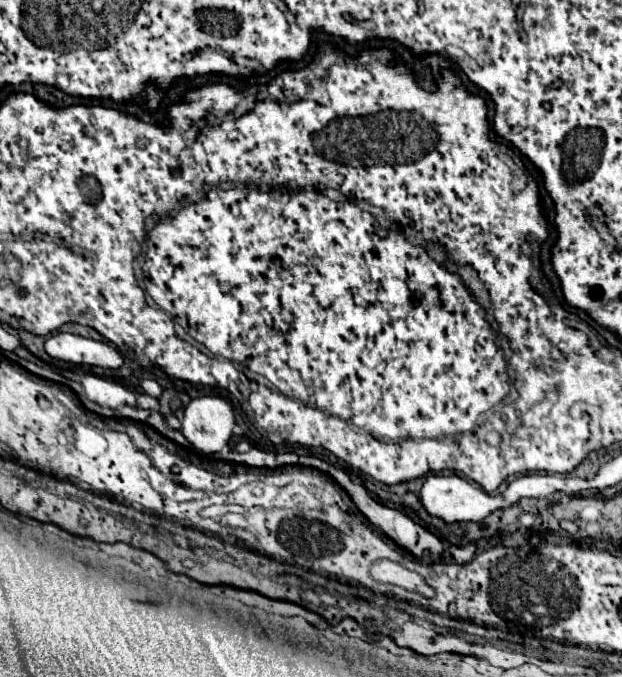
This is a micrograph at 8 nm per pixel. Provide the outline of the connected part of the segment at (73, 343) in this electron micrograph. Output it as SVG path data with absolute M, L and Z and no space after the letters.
M56 332L44 342L46 352L52 358L64 360L64 362L74 362L74 364L92 364L92 366L102 366L102 368L122 368L124 358L122 354L106 344L106 342L96 342L92 338L82 338L70 332Z

